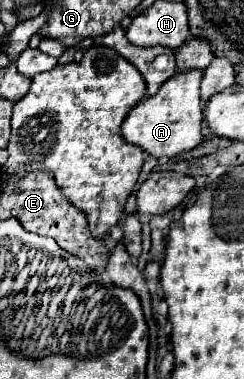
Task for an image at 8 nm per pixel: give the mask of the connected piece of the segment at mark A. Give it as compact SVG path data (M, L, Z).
M197 69L179 73L171 77L167 83L163 83L155 97L147 97L139 105L135 105L121 127L125 141L141 147L143 153L155 159L161 159L161 157L171 159L171 157L177 157L185 151L199 147L203 141L203 133L201 133L203 105L199 97L201 75L203 73Z

